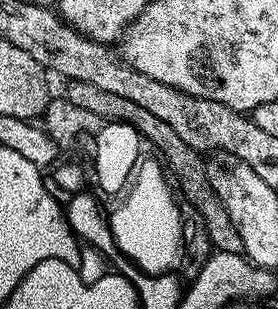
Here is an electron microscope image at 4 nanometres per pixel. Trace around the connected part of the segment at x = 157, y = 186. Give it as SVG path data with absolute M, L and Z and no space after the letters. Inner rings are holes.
M142 156L132 171L128 191L122 196L123 201L110 215L110 227L114 241L119 252L130 259L141 271L148 275L162 275L172 272L179 261L181 241L183 239L183 225L179 209L173 199L173 195L167 185L167 178L162 162L156 157Z

